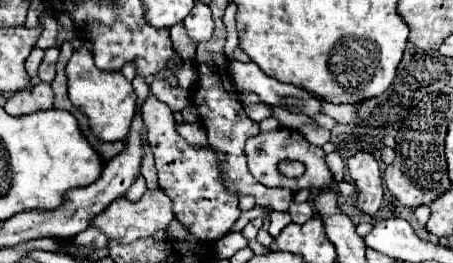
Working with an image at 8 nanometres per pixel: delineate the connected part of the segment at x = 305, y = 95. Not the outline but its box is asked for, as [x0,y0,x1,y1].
[229,62,323,116]

